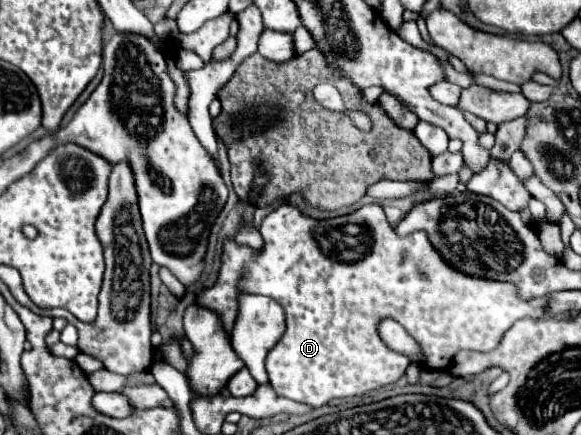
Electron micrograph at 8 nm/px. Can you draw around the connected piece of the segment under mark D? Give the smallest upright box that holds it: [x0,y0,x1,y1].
[196,203,548,407]

